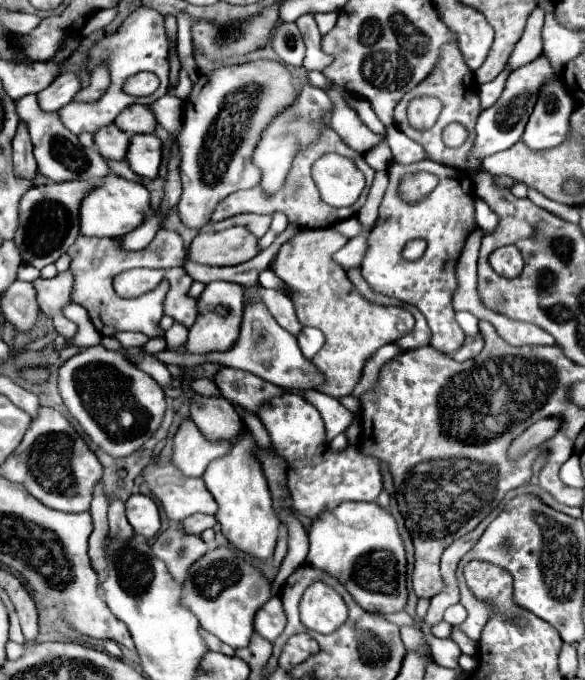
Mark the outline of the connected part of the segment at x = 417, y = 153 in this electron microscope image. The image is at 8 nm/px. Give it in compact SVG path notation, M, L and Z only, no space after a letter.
M388 126L386 132L388 132L386 142L392 148L392 154L394 154L396 162L412 164L412 162L420 162L420 160L428 158L426 150L418 142L410 140L406 134L402 134L396 126Z

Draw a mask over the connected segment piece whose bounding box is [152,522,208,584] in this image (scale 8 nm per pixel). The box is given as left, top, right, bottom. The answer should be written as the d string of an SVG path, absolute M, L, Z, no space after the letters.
M174 522L166 532L156 536L152 552L156 558L166 562L172 578L178 584L184 584L190 566L208 552L208 544L200 536L182 534L182 530L178 530L178 524Z

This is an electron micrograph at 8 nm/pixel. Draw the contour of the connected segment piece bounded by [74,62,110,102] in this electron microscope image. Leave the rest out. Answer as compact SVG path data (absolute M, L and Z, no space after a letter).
M102 62L96 70L92 70L92 78L90 78L90 86L88 88L82 88L78 98L74 100L80 100L80 102L94 102L98 100L106 88L110 86L110 72L106 68L106 62Z

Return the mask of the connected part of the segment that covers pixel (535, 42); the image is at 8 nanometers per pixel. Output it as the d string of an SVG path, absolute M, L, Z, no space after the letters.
M538 6L526 24L526 30L522 34L522 38L518 40L514 52L510 54L506 66L508 70L516 70L520 66L524 66L526 62L536 60L542 54L542 26L544 26L544 10Z

